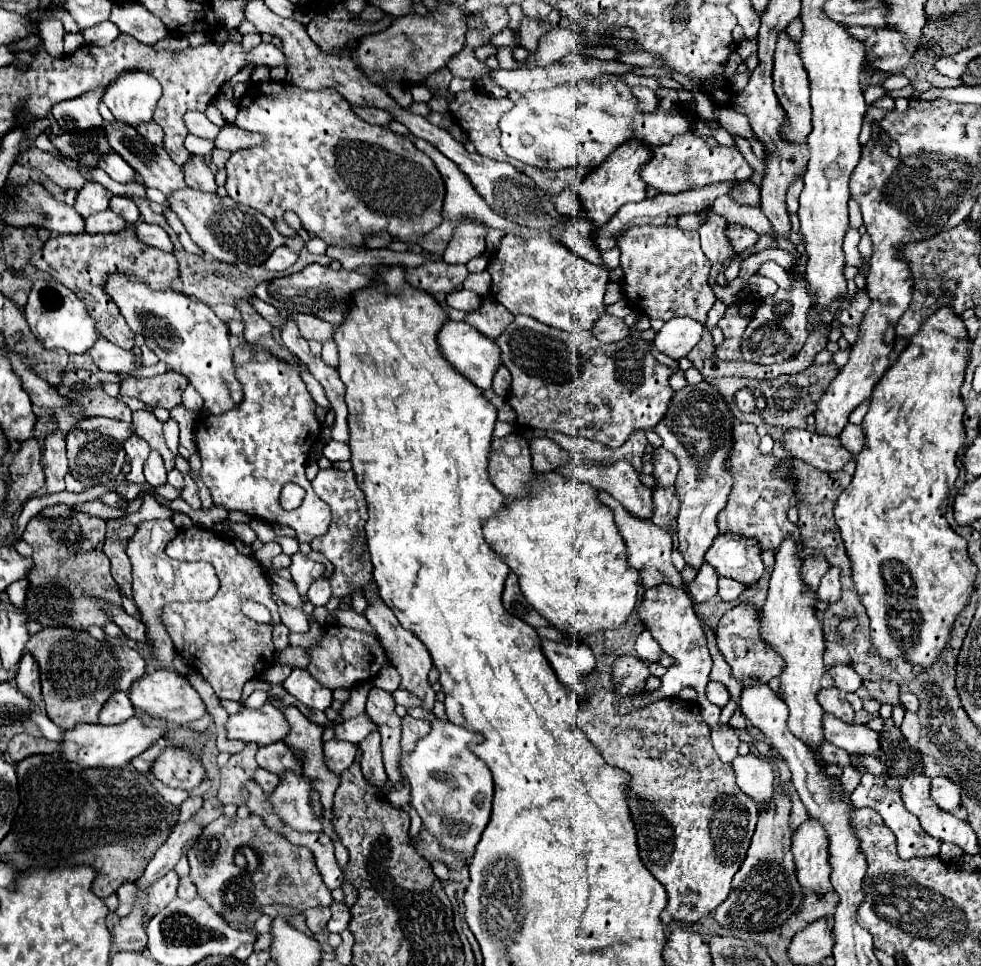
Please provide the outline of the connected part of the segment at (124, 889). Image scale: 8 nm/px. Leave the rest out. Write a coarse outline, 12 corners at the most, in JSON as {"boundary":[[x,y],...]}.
{"boundary":[[138,885],[118,889],[118,917],[126,917],[138,899]]}

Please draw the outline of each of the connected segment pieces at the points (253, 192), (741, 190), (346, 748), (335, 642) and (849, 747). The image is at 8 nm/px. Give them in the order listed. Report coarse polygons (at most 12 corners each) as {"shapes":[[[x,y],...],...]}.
{"shapes":[[[254,83],[227,193],[332,245],[442,223],[444,181],[336,89]],[[738,181],[728,195],[736,203],[760,206],[760,189]],[[330,739],[324,743],[324,763],[332,773],[352,765],[358,747]],[[332,625],[308,649],[308,671],[350,689],[388,667],[372,635]],[[824,713],[824,741],[848,753],[878,753],[880,733]]]}

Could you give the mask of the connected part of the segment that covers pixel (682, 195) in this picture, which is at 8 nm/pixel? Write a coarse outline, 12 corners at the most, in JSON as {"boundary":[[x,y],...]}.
{"boundary":[[734,183],[706,185],[624,205],[594,231],[600,251],[624,229],[698,213]]}

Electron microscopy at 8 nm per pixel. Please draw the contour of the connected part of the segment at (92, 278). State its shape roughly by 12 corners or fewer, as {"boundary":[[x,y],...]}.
{"boundary":[[118,233],[50,237],[28,259],[86,303],[122,349],[134,333],[104,277],[172,289],[174,255]]}

